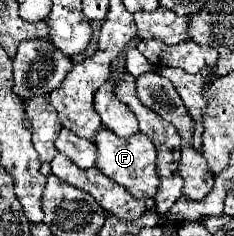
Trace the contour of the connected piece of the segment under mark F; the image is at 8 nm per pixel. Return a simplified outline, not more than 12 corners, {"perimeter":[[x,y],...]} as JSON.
{"perimeter":[[97,132],[97,168],[135,198],[155,196],[153,142]]}

